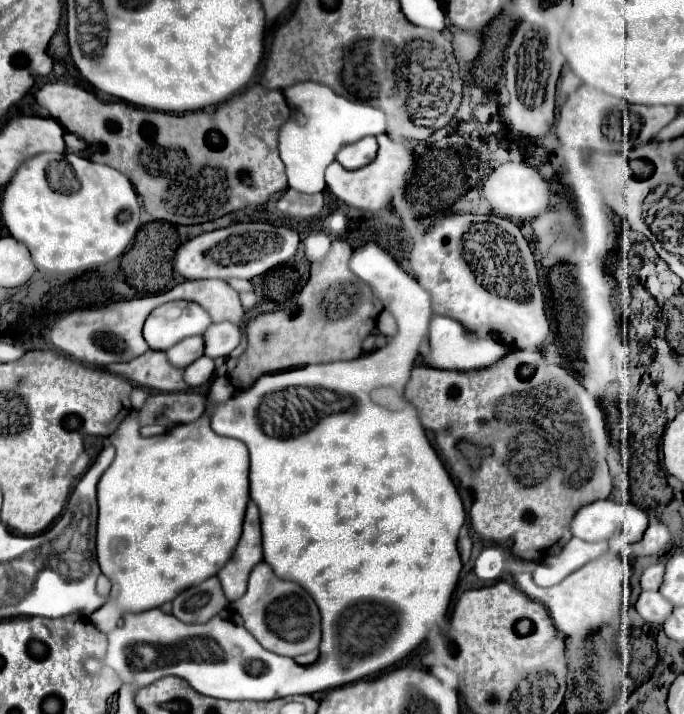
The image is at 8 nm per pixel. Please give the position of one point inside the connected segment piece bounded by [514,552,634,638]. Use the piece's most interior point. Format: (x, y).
(590, 598)

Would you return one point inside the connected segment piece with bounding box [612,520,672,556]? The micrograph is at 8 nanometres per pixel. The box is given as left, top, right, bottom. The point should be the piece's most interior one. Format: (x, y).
(657, 537)

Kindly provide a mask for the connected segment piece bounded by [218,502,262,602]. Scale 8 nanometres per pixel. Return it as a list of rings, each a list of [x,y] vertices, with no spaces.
[[[254,502],[248,504],[244,532],[236,546],[234,556],[218,572],[224,594],[230,602],[238,600],[248,586],[248,576],[256,564],[262,562],[262,534],[260,534],[260,514]]]

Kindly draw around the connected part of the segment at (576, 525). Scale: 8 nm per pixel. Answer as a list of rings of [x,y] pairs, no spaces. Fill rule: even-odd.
[[[598,500],[578,510],[572,520],[572,534],[586,542],[608,542],[620,532],[626,504],[616,500]]]

